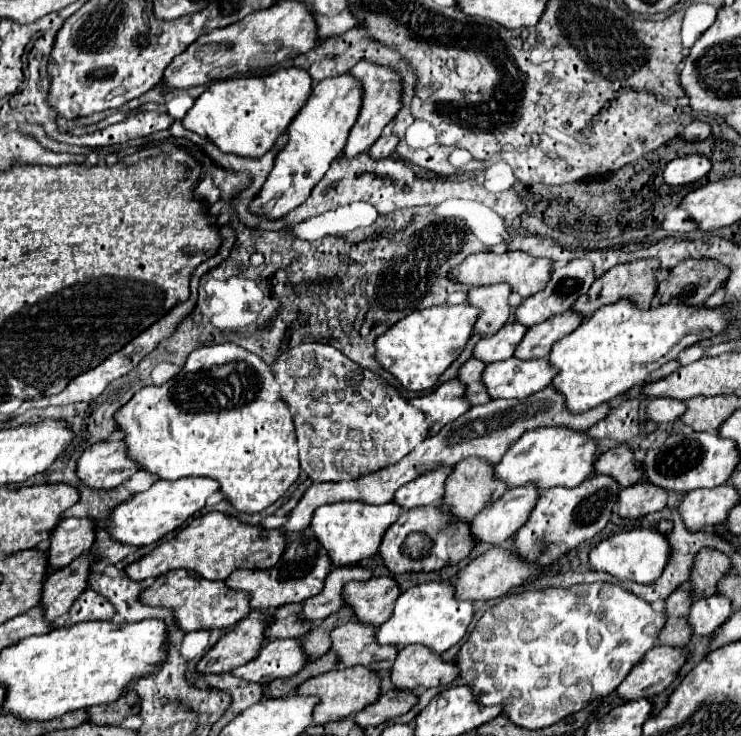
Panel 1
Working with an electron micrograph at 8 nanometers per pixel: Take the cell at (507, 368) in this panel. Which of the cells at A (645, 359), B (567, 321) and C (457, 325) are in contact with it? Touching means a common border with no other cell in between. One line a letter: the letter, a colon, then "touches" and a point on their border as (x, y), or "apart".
A: touches (553, 369)
B: touches (529, 360)
C: apart

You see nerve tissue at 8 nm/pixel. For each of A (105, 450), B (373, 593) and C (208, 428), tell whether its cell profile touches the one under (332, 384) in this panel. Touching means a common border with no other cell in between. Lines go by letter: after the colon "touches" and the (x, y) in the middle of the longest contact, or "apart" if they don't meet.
A: apart
B: apart
C: touches (289, 415)

